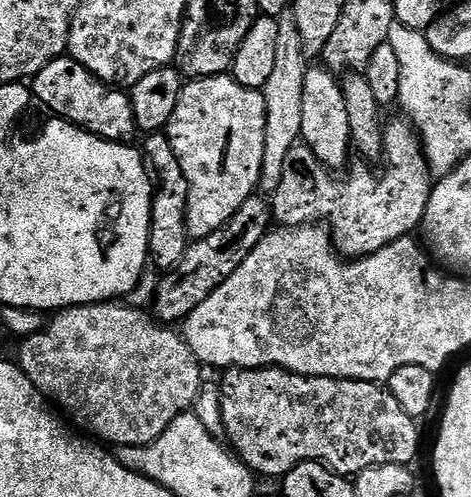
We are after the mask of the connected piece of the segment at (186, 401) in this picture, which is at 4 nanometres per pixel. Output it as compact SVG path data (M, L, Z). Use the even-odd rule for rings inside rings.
M110 300L95 302L91 306L71 306L54 313L50 317L53 319L50 322L48 319L37 334L26 337L20 343L19 365L37 391L44 394L62 415L69 414L68 421L74 427L82 426L77 428L86 435L94 434L97 437L94 439L113 448L149 446L163 436L171 420L186 413L196 403L203 385L203 367L184 337L173 331L176 329L154 320L148 313L145 315L133 306L117 305L121 304ZM97 322L109 323L97 330Z

